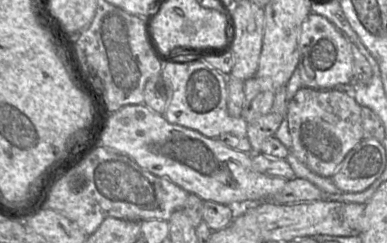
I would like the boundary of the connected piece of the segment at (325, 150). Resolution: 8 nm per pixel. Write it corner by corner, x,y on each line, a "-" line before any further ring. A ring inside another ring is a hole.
301,87
294,97
288,101
287,106
286,120
292,140
290,151
317,175
332,177
347,153
364,139
361,111
362,106
345,92
337,89

